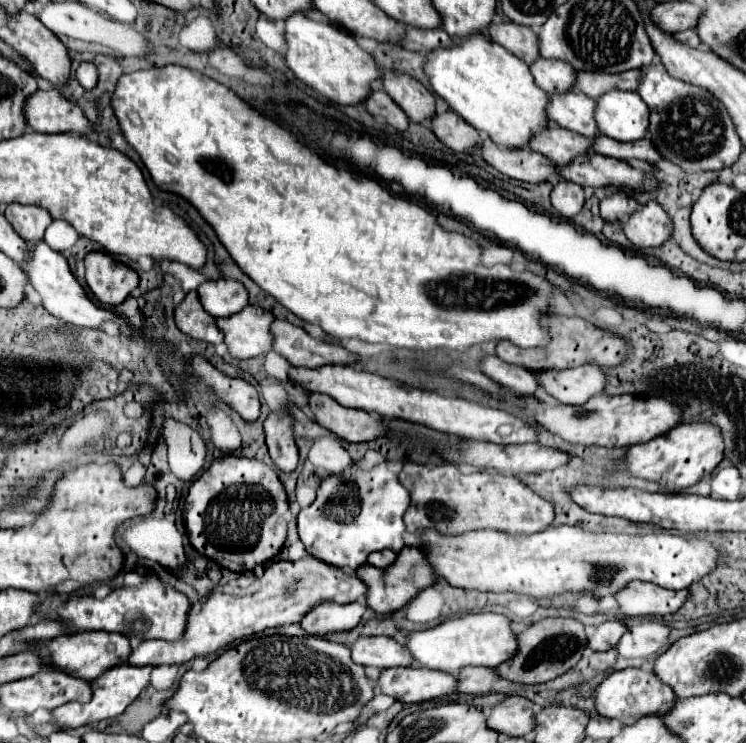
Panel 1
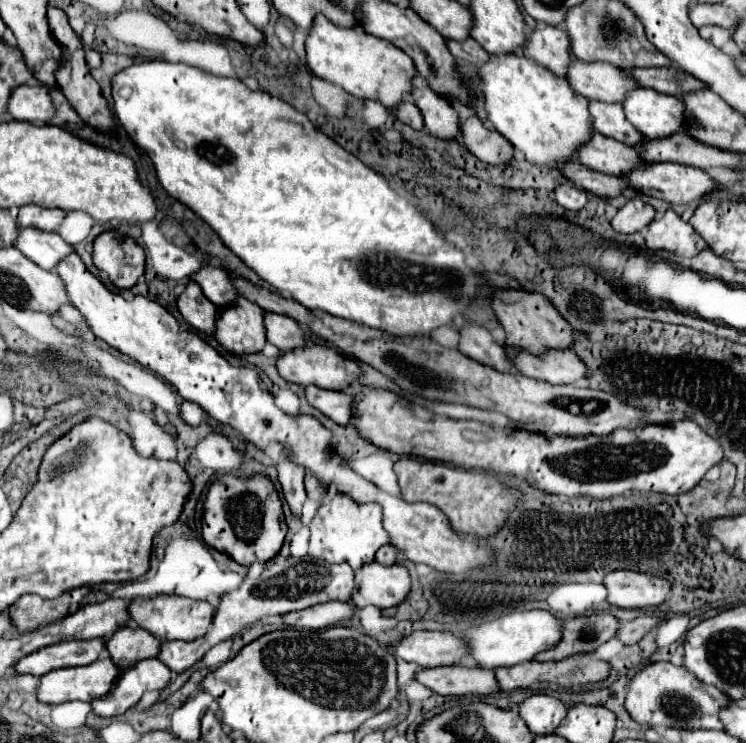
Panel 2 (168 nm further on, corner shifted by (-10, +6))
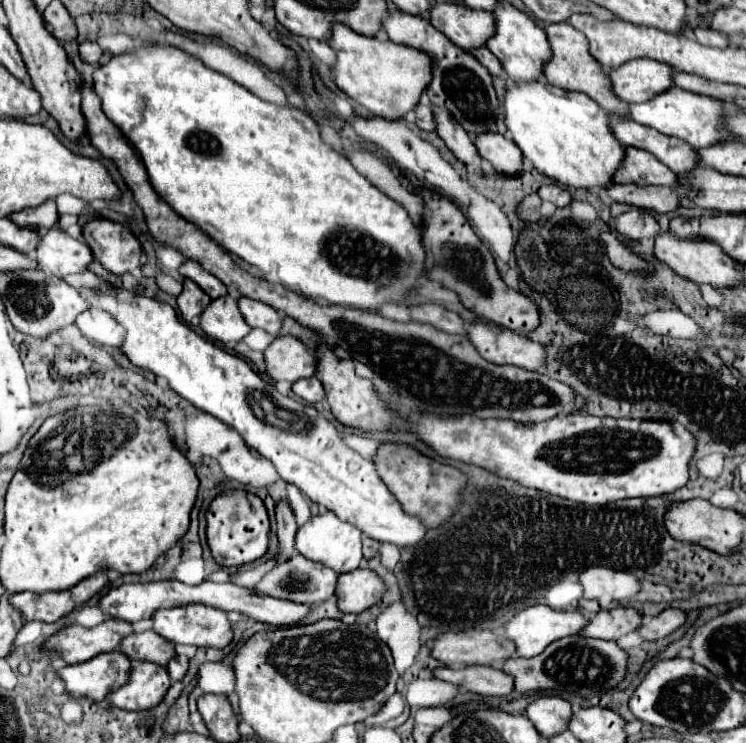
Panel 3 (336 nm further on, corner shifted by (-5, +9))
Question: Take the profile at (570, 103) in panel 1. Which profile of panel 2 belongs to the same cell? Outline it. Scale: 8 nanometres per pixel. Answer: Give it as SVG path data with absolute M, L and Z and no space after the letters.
M590 101L590 113L592 113L594 129L604 137L612 137L626 145L634 145L640 143L640 139L644 139L644 135L640 135L640 131L636 131L632 123L628 123L622 105Z

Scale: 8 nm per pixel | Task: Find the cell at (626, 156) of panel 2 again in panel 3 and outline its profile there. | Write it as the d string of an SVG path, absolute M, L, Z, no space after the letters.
M627 146L625 158L617 172L613 174L617 184L639 184L639 186L673 186L677 182L677 174L671 172L665 164L661 164L653 154Z

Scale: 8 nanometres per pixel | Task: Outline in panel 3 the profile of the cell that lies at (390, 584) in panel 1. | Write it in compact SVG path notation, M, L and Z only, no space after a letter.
M357 568L349 574L339 574L339 584L335 590L337 606L341 612L363 612L373 604L381 602L387 586L383 578L371 568Z

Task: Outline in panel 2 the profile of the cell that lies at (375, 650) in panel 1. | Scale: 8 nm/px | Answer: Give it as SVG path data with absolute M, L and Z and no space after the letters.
M414 631L394 645L394 657L422 667L456 665L468 657L468 647L464 647L464 639L452 633Z

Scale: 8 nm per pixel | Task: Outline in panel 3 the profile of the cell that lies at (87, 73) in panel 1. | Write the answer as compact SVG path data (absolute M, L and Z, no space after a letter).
M83 42L83 44L79 44L79 54L81 54L81 58L83 58L85 62L97 64L99 58L101 58L101 54L103 54L103 50L101 50L99 44L95 44L95 42Z

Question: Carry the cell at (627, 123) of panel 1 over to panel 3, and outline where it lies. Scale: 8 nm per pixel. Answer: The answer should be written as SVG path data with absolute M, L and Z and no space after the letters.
M669 88L657 96L653 96L647 102L641 104L631 104L629 106L629 116L643 124L649 126L661 134L675 136L679 140L685 140L691 146L703 146L703 144L715 144L715 140L723 140L723 126L719 124L719 108L725 108L723 102L711 100L709 96L699 96L695 92L679 90L679 88Z

